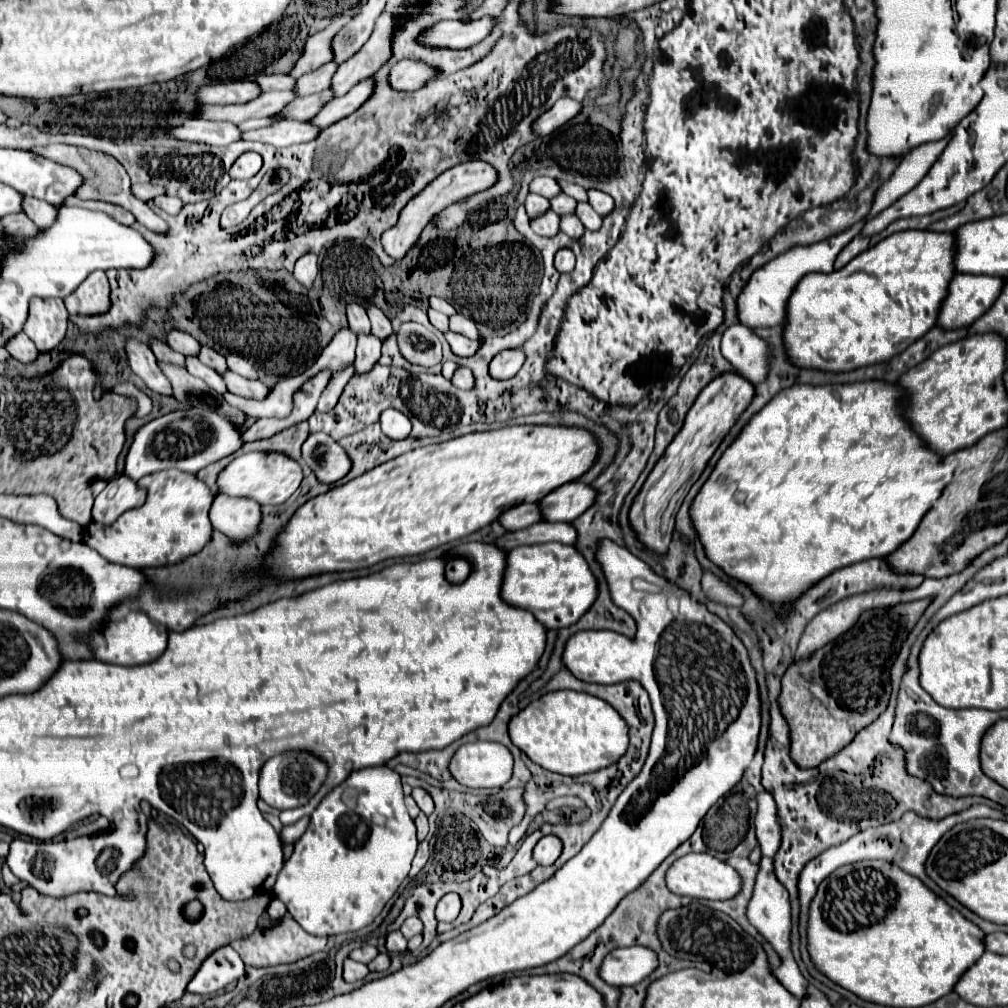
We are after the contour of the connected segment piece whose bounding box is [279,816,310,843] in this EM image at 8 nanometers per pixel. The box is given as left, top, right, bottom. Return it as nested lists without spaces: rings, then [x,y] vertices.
[[[303,817],[299,819],[297,823],[291,823],[291,825],[283,825],[281,833],[279,833],[279,839],[281,843],[295,843],[307,829],[309,825],[310,817]]]

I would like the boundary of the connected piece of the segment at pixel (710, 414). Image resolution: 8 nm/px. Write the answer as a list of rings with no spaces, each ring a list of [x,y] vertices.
[[[723,373],[715,381],[711,381],[701,395],[697,397],[695,405],[689,409],[683,429],[675,435],[671,445],[665,449],[653,471],[649,473],[647,481],[643,483],[639,495],[633,499],[629,509],[629,523],[637,535],[637,539],[657,555],[665,555],[673,537],[675,515],[691,489],[691,485],[703,473],[707,461],[727,435],[727,431],[735,425],[737,417],[745,411],[745,407],[753,399],[753,385],[737,375],[737,373]]]

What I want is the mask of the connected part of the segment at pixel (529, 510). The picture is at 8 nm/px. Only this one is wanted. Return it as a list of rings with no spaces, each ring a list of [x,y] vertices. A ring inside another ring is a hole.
[[[521,503],[521,505],[515,505],[515,509],[507,509],[507,513],[503,513],[503,517],[499,517],[499,523],[507,531],[517,531],[517,529],[525,529],[541,519],[543,517],[541,517],[537,503]]]

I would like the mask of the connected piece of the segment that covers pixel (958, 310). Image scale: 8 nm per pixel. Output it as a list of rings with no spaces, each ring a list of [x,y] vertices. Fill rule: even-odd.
[[[955,275],[937,315],[937,327],[963,329],[979,319],[999,297],[1003,279],[989,275]]]

